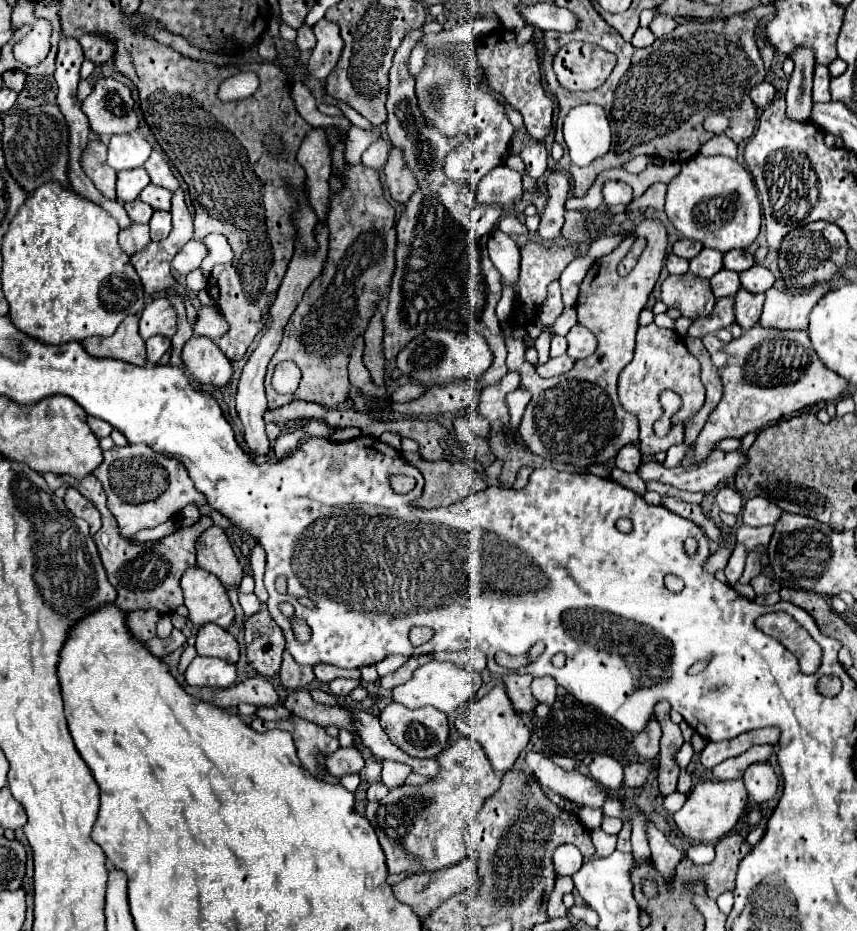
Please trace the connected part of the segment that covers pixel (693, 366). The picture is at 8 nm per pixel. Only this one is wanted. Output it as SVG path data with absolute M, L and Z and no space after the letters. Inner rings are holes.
M655 324L641 326L637 330L637 346L635 346L635 356L633 360L623 368L619 374L619 402L625 410L635 414L639 418L639 430L641 430L641 442L639 450L641 454L657 454L657 452L667 452L671 446L683 442L683 420L693 416L703 400L705 400L705 388L699 380L701 366L693 356L689 356L683 340L675 334L675 330L659 328ZM663 390L673 390L675 394L681 396L681 408L679 412L673 414L673 428L665 438L657 438L653 432L653 422L661 418L661 402L659 394Z

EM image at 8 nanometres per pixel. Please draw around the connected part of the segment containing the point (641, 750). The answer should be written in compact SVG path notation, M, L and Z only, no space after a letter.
M655 718L647 722L643 732L633 736L633 746L641 760L655 760L659 756L659 740L661 740L661 726Z

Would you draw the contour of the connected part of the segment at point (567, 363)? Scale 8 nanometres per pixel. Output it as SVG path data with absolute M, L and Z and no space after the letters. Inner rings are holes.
M567 354L563 356L557 356L557 358L551 358L547 364L541 364L537 366L537 374L543 376L543 378L549 378L549 376L557 376L557 374L563 374L563 372L569 372L573 368L575 360L571 360Z

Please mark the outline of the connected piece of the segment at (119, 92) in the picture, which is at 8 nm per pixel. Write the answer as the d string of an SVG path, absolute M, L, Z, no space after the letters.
M99 78L95 82L93 92L83 100L83 110L89 116L91 130L105 140L111 138L113 134L129 134L139 128L139 118L135 112L133 94L123 82L119 82L115 78Z

